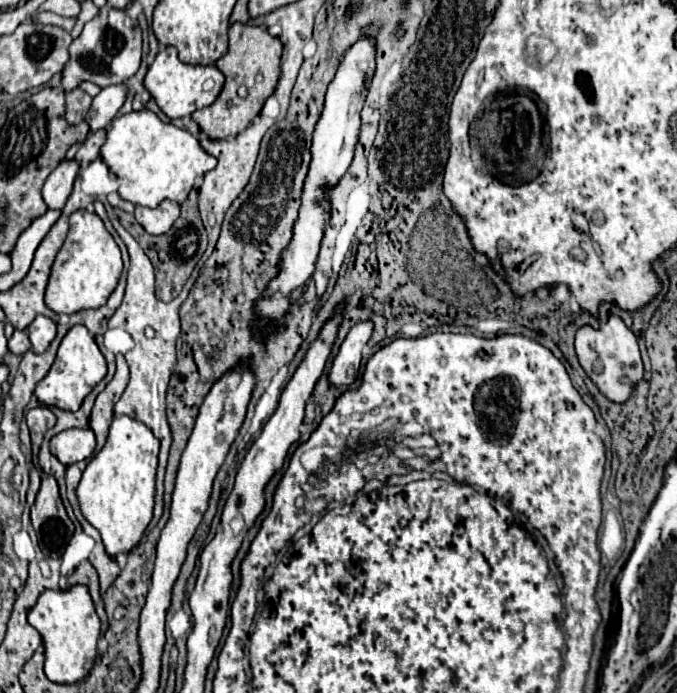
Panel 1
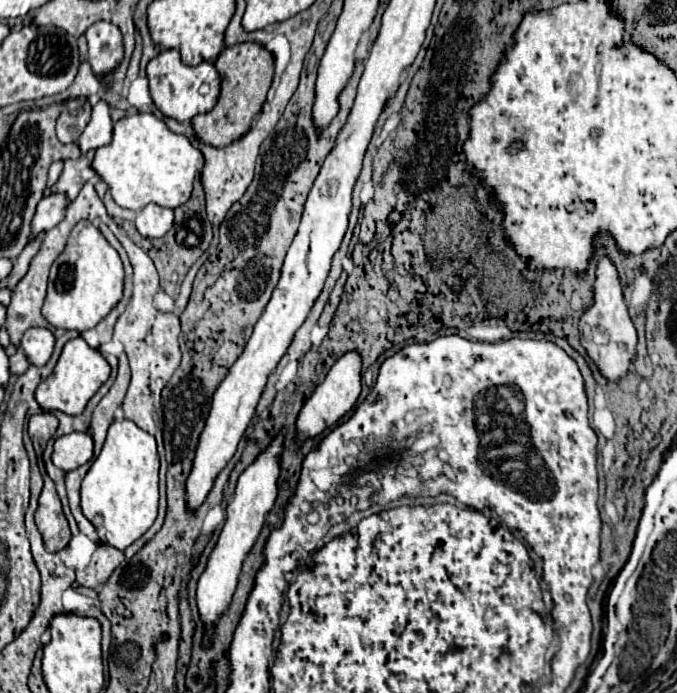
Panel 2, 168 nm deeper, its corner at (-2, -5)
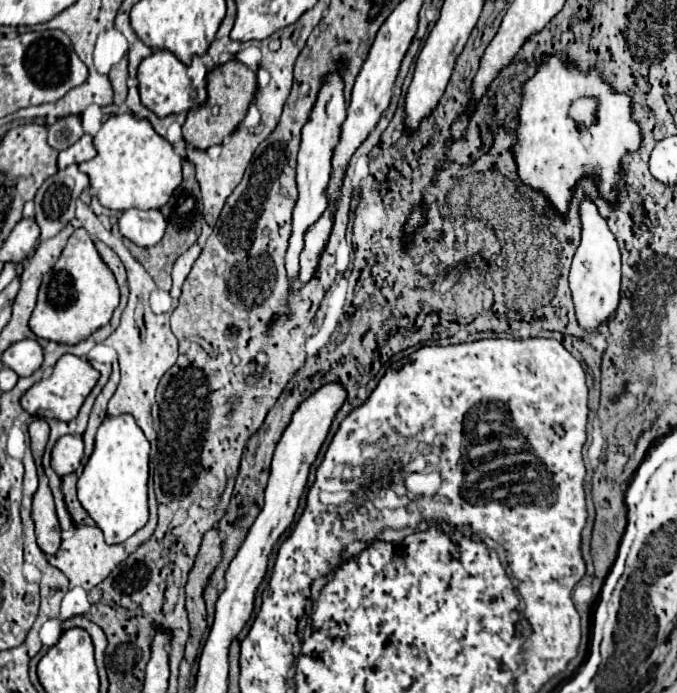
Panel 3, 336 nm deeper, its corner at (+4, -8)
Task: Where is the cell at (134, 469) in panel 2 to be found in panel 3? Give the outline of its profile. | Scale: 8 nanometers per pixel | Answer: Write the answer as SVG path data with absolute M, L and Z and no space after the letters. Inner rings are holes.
M108 416L100 424L94 452L78 478L78 500L104 532L108 544L124 542L148 522L148 454L150 442L132 416Z

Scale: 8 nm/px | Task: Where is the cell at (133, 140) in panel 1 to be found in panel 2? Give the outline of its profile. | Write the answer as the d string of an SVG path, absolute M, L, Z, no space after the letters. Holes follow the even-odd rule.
M138 113L138 115L130 115L130 117L120 119L118 123L114 123L114 137L108 145L104 145L96 151L92 167L108 183L110 193L120 207L138 211L138 209L146 207L148 203L156 203L162 207L176 209L178 205L184 205L190 199L192 183L194 183L196 175L200 175L204 169L204 157L196 147L192 147L192 143L188 141L186 135L172 133L162 119L158 119L152 113Z

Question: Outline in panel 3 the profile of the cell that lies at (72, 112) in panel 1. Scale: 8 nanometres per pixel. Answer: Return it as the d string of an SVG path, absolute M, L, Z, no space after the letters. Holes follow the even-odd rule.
M80 116L58 118L52 126L48 126L48 144L54 150L64 150L72 146L76 140L80 140L82 134L84 130L80 124Z

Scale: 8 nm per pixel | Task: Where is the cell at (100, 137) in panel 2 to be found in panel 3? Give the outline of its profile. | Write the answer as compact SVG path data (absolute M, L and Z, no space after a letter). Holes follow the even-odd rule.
M84 134L76 144L72 144L70 148L66 148L66 150L60 152L60 156L58 156L58 168L64 170L70 164L82 164L82 162L86 162L86 160L90 160L94 156L96 156L96 150L92 146L92 136Z

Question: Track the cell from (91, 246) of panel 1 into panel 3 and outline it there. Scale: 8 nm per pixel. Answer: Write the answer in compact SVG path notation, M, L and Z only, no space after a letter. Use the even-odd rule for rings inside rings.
M78 228L62 250L60 260L42 278L38 304L30 318L30 330L38 338L74 346L92 336L104 324L108 324L112 312L118 308L118 302L120 292L114 274L102 262L88 232L84 228Z

